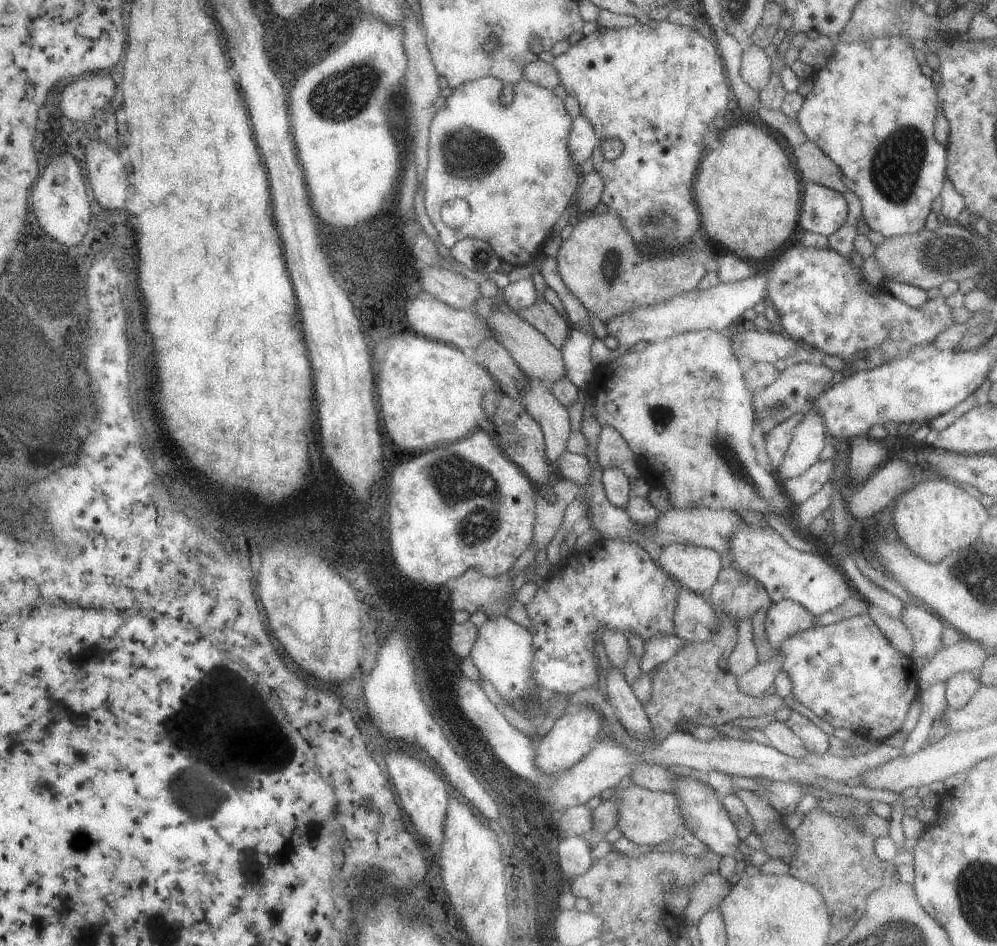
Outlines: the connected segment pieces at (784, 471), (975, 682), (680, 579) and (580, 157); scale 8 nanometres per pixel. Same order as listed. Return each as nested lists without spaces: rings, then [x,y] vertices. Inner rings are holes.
[[[809,410],[792,430],[792,442],[776,472],[782,480],[800,476],[820,458],[827,432],[818,410]]]
[[[964,670],[950,676],[945,682],[945,699],[950,708],[962,708],[978,692],[981,682],[979,672]]]
[[[673,543],[662,547],[659,567],[677,584],[706,596],[724,566],[721,553],[714,549]]]
[[[582,115],[573,119],[572,126],[570,126],[568,152],[570,152],[570,160],[574,162],[574,166],[579,168],[587,158],[590,158],[592,151],[598,148],[599,140],[592,126],[590,120]]]

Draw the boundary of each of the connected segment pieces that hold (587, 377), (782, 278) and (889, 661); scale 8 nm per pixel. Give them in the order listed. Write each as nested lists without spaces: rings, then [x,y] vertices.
[[[571,325],[564,348],[561,349],[567,378],[579,390],[586,390],[593,381],[595,368],[589,356],[593,343],[593,334],[581,332]]]
[[[798,245],[793,246],[792,248],[788,248],[786,250],[780,251],[776,255],[776,261],[772,263],[772,266],[767,269],[768,274],[770,274],[770,280],[768,280],[768,288],[766,288],[766,301],[770,305],[773,305],[777,314],[778,314],[778,322],[780,322],[779,328],[782,328],[789,334],[795,341],[799,342],[802,346],[808,349],[815,348],[818,352],[822,353],[826,356],[838,356],[845,362],[845,367],[842,369],[842,373],[844,376],[850,376],[850,374],[854,374],[855,367],[852,364],[854,356],[860,351],[867,350],[870,348],[879,348],[881,349],[884,360],[883,362],[888,362],[888,360],[892,360],[892,358],[898,358],[898,356],[904,356],[904,354],[908,354],[908,350],[912,348],[912,346],[922,346],[922,344],[932,344],[934,340],[938,337],[938,335],[944,330],[947,330],[955,324],[952,318],[952,309],[948,303],[946,303],[945,298],[943,298],[940,294],[931,295],[928,299],[928,302],[924,304],[924,308],[922,310],[916,310],[916,308],[910,308],[907,304],[904,304],[901,300],[898,300],[895,296],[892,296],[887,290],[883,288],[883,285],[874,288],[870,284],[868,285],[872,289],[867,291],[863,288],[863,284],[861,282],[861,270],[858,268],[854,268],[852,266],[852,262],[848,258],[844,258],[842,254],[838,254],[836,250],[832,250],[830,247],[822,248],[822,250],[816,250],[816,248],[806,248],[804,246]]]
[[[871,611],[829,625],[810,626],[808,630],[786,638],[778,650],[784,652],[782,671],[790,678],[792,698],[834,728],[850,729],[867,739],[883,742],[885,738],[900,730],[911,704],[920,694],[918,668],[913,658],[898,652],[886,640]]]

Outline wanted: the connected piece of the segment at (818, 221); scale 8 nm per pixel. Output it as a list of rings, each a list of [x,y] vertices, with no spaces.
[[[805,181],[797,222],[800,228],[828,237],[846,222],[846,216],[848,207],[843,193]]]

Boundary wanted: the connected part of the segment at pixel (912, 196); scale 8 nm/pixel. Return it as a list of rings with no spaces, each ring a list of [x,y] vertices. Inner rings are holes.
[[[838,35],[833,36],[834,52],[828,64],[820,70],[814,71],[814,86],[812,92],[804,98],[800,111],[797,114],[797,120],[802,132],[806,135],[807,140],[814,142],[818,148],[840,167],[842,180],[846,188],[852,190],[862,205],[863,218],[870,230],[879,232],[884,238],[891,236],[904,236],[922,230],[926,223],[926,218],[931,212],[932,202],[940,196],[945,178],[945,168],[947,165],[946,147],[934,138],[934,124],[936,116],[940,111],[941,92],[936,78],[928,77],[920,70],[920,65],[916,61],[916,49],[919,48],[920,42],[908,40],[907,36],[881,36],[878,38],[860,39],[856,42],[842,42]]]

